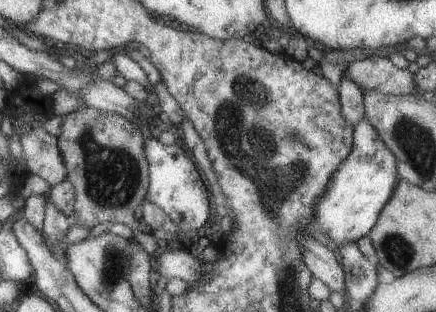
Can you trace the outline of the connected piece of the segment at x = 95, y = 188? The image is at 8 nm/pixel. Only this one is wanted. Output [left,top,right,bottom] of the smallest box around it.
[58,106,150,232]

